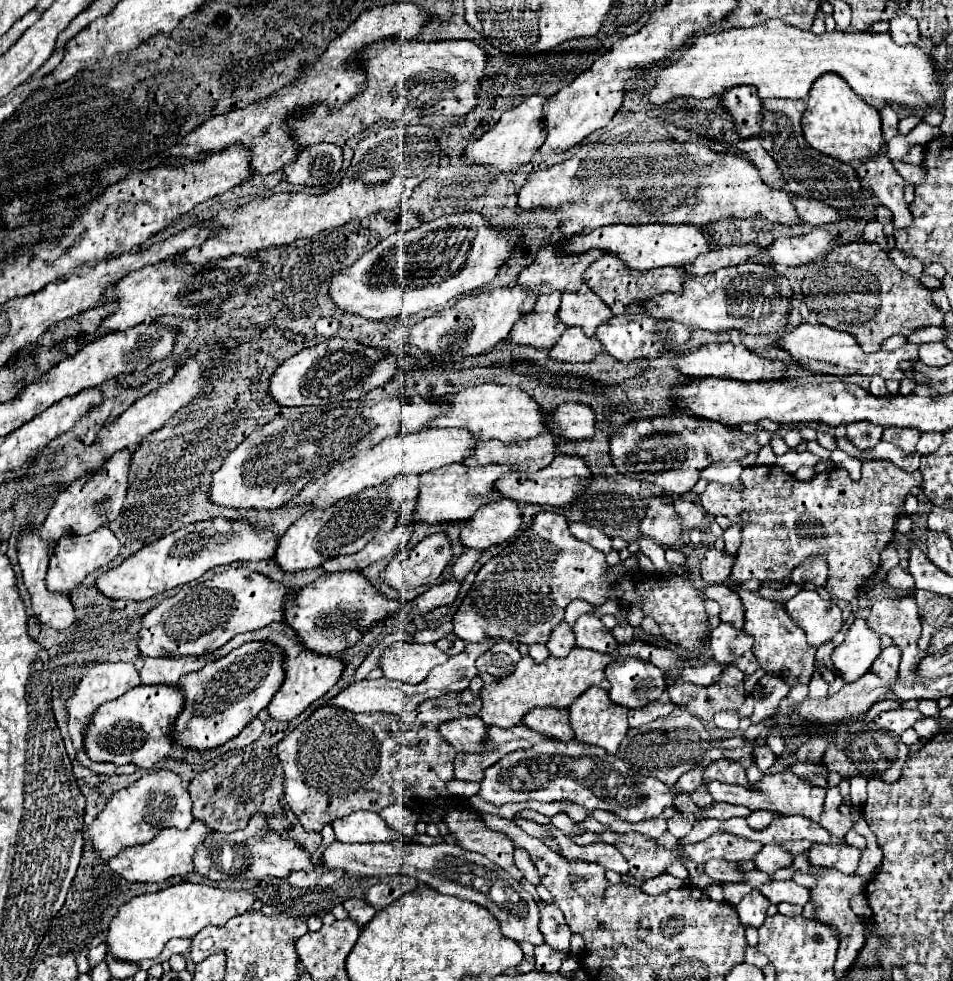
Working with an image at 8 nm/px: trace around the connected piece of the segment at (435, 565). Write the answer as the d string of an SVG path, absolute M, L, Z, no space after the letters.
M433 533L419 541L417 547L401 549L387 565L385 573L381 573L381 579L399 591L407 591L435 581L449 559L451 541L447 533Z

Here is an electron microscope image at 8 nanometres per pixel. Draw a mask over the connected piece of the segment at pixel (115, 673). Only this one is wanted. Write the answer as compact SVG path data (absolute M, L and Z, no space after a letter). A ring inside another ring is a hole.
M117 661L117 663L99 663L95 665L85 677L83 681L77 685L77 691L75 695L69 699L67 703L67 713L69 713L69 737L73 739L73 745L77 749L77 759L89 767L91 771L95 773L105 773L105 775L115 775L115 773L133 773L131 771L131 765L111 765L111 763L95 763L89 759L87 751L83 749L83 731L89 727L91 723L91 717L95 713L95 709L99 709L99 705L103 705L105 701L111 701L115 697L119 697L119 671L135 671L135 665L133 663L123 663L123 661Z

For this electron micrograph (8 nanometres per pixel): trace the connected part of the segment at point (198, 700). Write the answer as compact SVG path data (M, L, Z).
M249 641L233 649L225 657L207 663L203 669L193 671L179 679L183 687L185 709L175 723L175 739L183 747L211 749L223 745L227 739L239 735L239 731L257 713L267 707L271 695L279 691L285 679L285 655L269 641Z

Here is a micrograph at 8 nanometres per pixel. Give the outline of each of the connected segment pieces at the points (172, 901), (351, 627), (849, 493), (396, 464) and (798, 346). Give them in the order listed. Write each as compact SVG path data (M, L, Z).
M175 883L171 887L159 889L155 893L143 893L129 899L119 907L117 915L111 919L105 933L107 953L119 961L139 963L143 959L155 959L165 943L173 937L191 939L197 931L207 925L225 925L231 917L243 915L255 901L255 895L247 891L217 889L203 883Z
M339 571L325 573L311 585L303 587L297 597L287 603L285 621L295 629L295 633L299 633L303 647L317 653L337 655L355 645L361 639L363 631L373 623L389 613L395 613L397 607L401 609L401 603L379 593L361 571Z
M869 461L869 463L863 463L859 481L853 481L849 473L839 467L817 473L809 481L797 481L795 477L791 477L777 465L753 465L743 469L741 485L743 489L737 491L731 485L709 483L707 489L699 495L701 505L711 515L727 515L729 519L735 521L735 517L741 511L749 511L749 519L743 523L743 533L741 533L743 541L739 551L733 555L733 567L727 581L731 583L743 583L747 579L783 581L807 557L819 555L829 565L827 593L843 601L853 601L861 593L867 593L873 589L873 587L867 587L867 583L881 565L881 551L893 541L895 523L903 511L905 497L909 495L913 487L923 485L923 473L919 469L913 473L903 471L891 461Z
M427 429L421 433L399 433L395 437L383 439L377 447L365 449L359 455L353 455L353 459L347 459L333 467L323 479L317 479L315 483L309 483L295 499L289 501L289 505L299 503L311 503L313 507L329 507L329 503L335 503L343 497L355 495L365 487L373 487L383 483L385 479L391 479L395 475L411 475L411 473L427 473L441 465L459 463L465 457L471 457L475 453L475 437L467 429Z
M803 321L799 327L795 329L789 329L783 339L779 341L781 347L785 347L793 361L805 365L807 369L811 371L817 371L817 373L833 373L833 375L851 375L851 373L863 373L863 375L879 375L883 379L897 379L901 381L903 377L909 377L913 373L913 367L911 371L905 371L901 369L901 363L909 361L911 365L917 363L917 355L915 355L915 345L913 343L905 343L901 349L897 351L875 351L875 353L865 353L855 335L851 333L841 333L841 331L835 331L835 329L829 329L825 325L811 325L807 321Z

